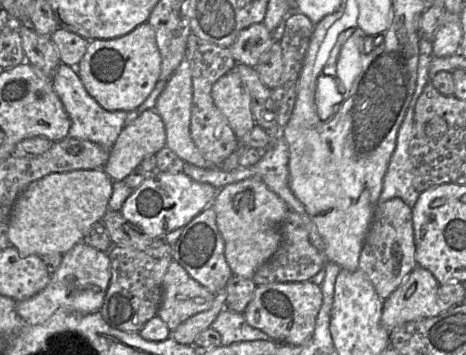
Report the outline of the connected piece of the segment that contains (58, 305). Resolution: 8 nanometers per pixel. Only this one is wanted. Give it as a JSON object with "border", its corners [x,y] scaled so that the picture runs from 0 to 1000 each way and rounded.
{"border":[[[178,682],[135,718],[127,755],[109,775],[103,803],[62,842],[34,851],[36,885],[60,913],[90,913],[122,876],[191,885],[221,859],[238,786],[238,738],[230,710]]]}

